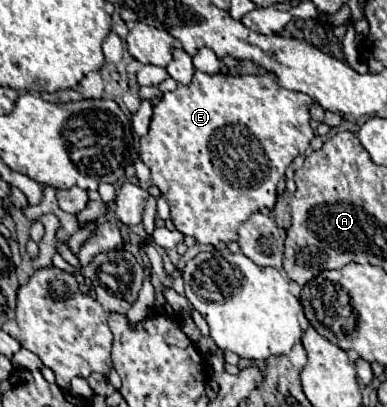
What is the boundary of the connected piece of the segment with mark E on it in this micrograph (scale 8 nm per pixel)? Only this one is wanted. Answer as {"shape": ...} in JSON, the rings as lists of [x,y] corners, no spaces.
{"shape":[[[196,69],[194,79],[192,79],[190,85],[178,85],[174,91],[164,93],[160,103],[154,107],[154,117],[152,117],[152,123],[150,123],[150,131],[140,141],[140,159],[150,167],[152,181],[162,191],[162,195],[168,199],[170,217],[172,217],[172,223],[176,225],[176,229],[180,233],[184,233],[184,235],[192,235],[196,239],[196,243],[208,243],[208,245],[218,247],[220,243],[236,241],[240,225],[244,221],[248,221],[248,217],[252,213],[260,211],[262,207],[274,209],[274,205],[278,201],[278,193],[276,193],[278,181],[284,177],[284,171],[288,169],[288,165],[300,153],[304,153],[308,149],[308,145],[310,145],[310,141],[314,137],[314,131],[310,127],[310,107],[314,103],[316,101],[312,101],[312,97],[308,97],[304,93],[296,93],[296,91],[288,91],[288,89],[280,87],[272,73],[266,73],[266,75],[226,75],[226,73],[208,75],[208,73],[200,71],[200,69]]]}

